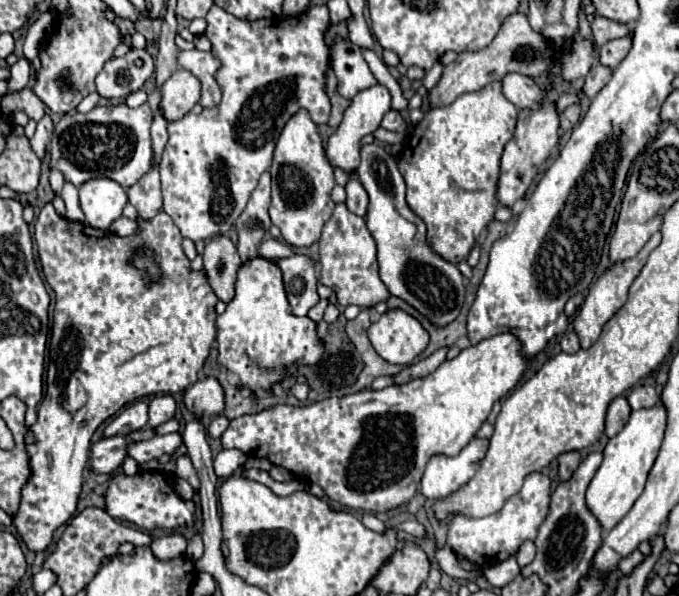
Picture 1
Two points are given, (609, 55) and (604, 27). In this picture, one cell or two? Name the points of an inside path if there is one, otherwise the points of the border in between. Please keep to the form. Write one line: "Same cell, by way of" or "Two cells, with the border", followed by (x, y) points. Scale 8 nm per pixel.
Two cells, with the border (598, 48), (602, 47), (604, 44), (607, 44), (608, 42), (611, 42), (612, 40), (615, 40), (616, 38), (623, 38), (624, 36), (631, 35)

